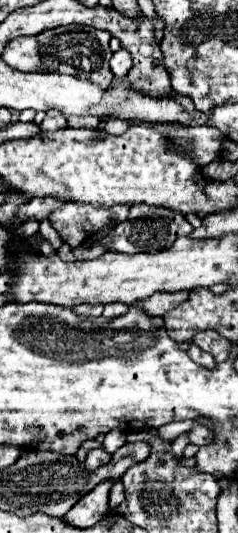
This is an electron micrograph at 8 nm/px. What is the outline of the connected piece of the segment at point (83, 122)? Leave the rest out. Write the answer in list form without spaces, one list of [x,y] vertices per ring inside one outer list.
[[[68,116],[66,122],[72,128],[98,128],[100,118],[96,118],[96,116]]]

